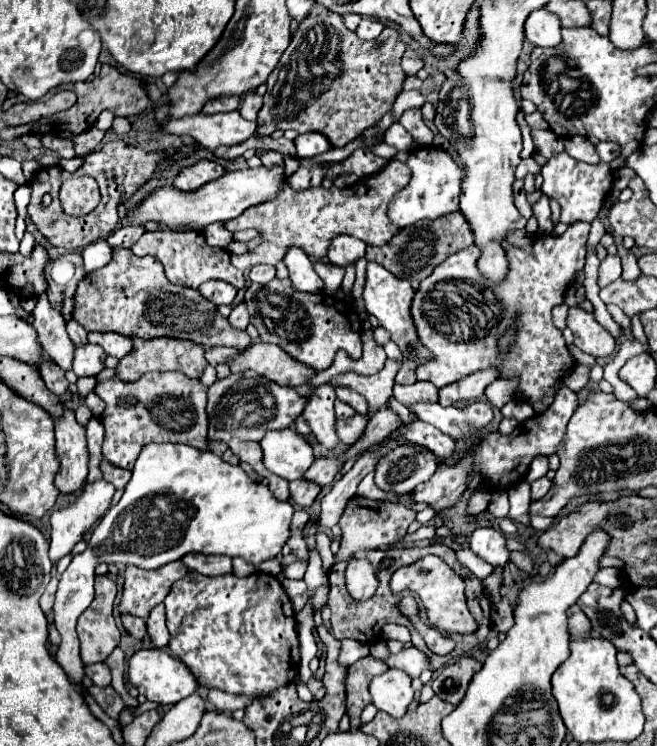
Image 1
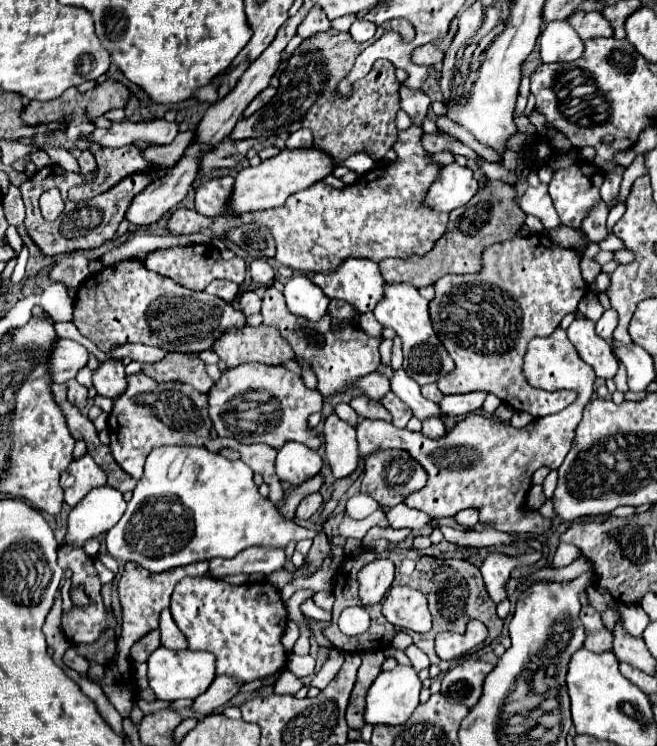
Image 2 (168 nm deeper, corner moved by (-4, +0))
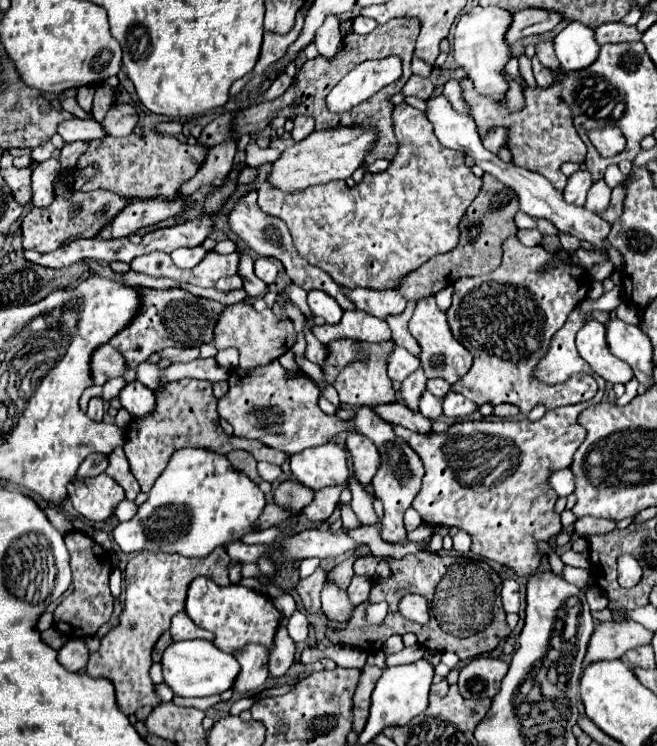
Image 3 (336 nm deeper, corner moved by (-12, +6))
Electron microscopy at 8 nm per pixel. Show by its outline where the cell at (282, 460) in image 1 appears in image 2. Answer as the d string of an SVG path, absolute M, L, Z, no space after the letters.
M288 441L276 455L276 475L280 481L288 481L294 487L302 481L314 477L322 469L322 459L318 451L308 449L296 441Z

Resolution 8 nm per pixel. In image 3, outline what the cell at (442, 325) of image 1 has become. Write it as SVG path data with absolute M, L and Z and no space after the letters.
M508 237L502 243L502 249L504 249L504 259L492 273L480 275L480 277L464 277L454 283L452 307L446 313L448 325L454 337L474 355L474 365L456 385L452 385L452 391L458 391L460 395L468 397L478 407L484 403L490 403L490 405L512 403L524 415L528 415L538 403L544 403L548 409L554 409L560 405L592 399L596 395L596 381L586 373L570 375L564 383L558 383L558 385L548 385L534 377L534 369L538 361L546 355L552 335L564 325L568 313L576 307L576 295L578 295L578 303L586 299L590 275L578 265L564 265L564 263L556 265L554 269L548 269L546 273L540 273L540 267L556 259L556 253L548 253L540 245L524 247L518 241L518 237Z

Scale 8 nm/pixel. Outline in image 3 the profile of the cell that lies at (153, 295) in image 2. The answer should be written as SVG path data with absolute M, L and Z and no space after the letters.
M144 289L140 293L142 293L142 311L126 329L122 329L110 341L110 345L116 347L126 357L132 371L136 371L140 363L148 361L150 355L166 347L200 347L204 343L212 343L214 325L220 313L224 311L222 303L194 297L182 289L170 289L170 291Z

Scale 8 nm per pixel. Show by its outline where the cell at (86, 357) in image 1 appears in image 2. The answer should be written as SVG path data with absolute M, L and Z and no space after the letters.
M108 359L98 365L96 371L92 371L92 383L98 395L104 397L118 397L126 387L126 373L124 365L118 359Z

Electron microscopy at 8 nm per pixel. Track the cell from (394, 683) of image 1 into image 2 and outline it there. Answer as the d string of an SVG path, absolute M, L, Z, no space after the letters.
M398 665L392 671L382 671L366 695L366 723L372 723L372 725L384 725L384 723L386 725L402 725L402 723L406 723L418 705L420 689L422 689L422 683L412 667Z

